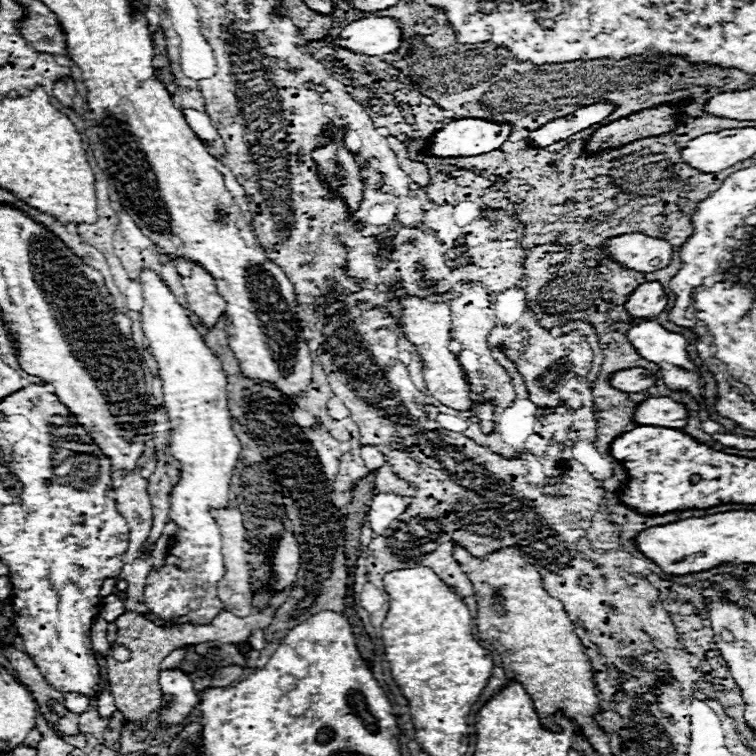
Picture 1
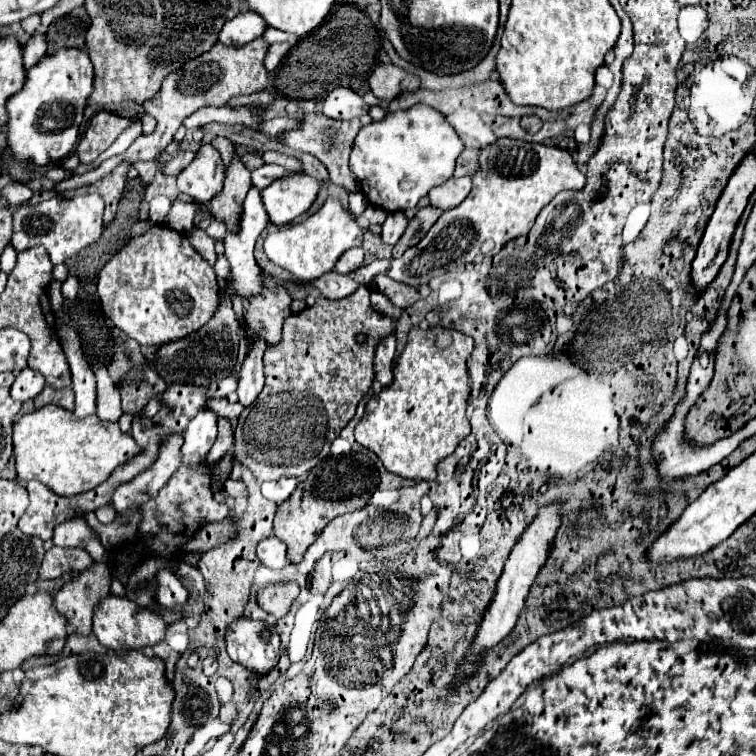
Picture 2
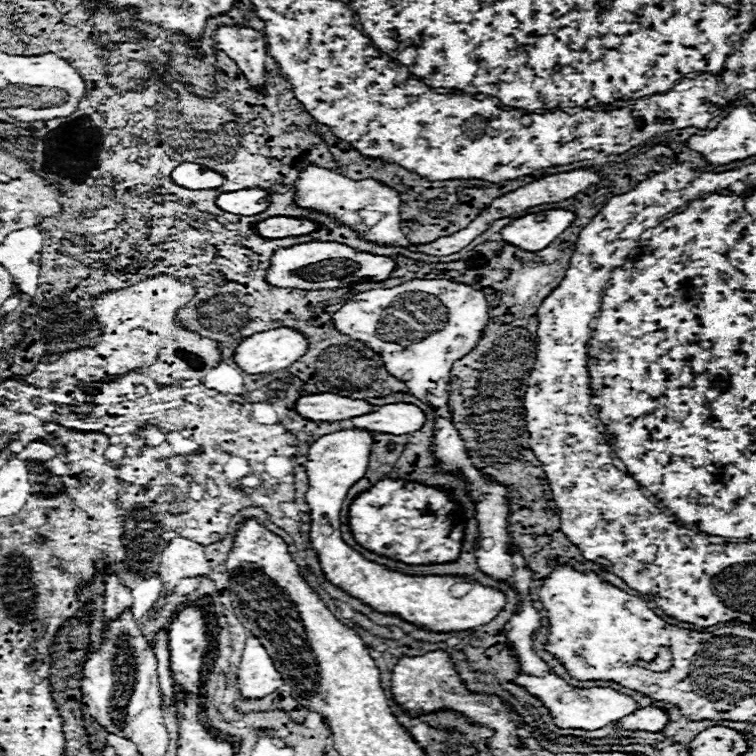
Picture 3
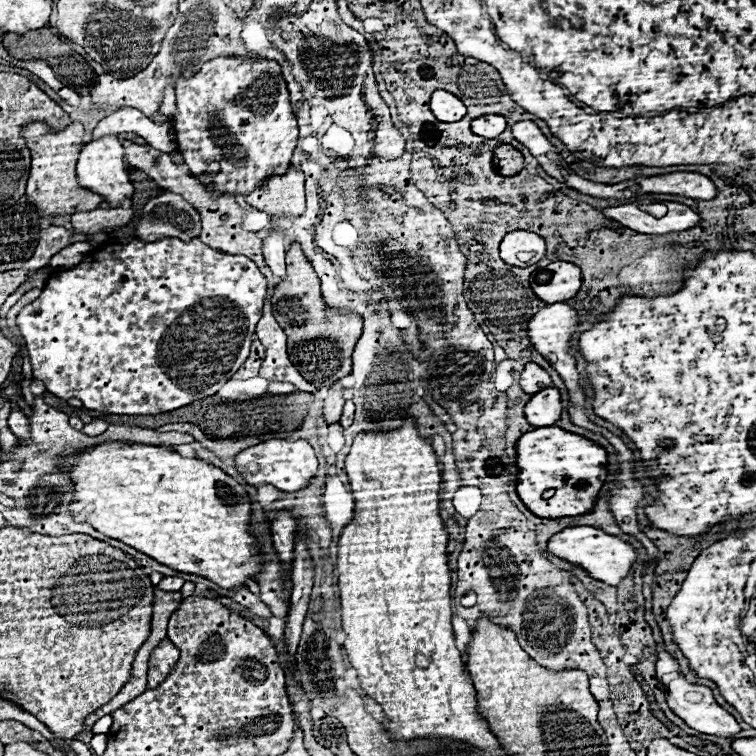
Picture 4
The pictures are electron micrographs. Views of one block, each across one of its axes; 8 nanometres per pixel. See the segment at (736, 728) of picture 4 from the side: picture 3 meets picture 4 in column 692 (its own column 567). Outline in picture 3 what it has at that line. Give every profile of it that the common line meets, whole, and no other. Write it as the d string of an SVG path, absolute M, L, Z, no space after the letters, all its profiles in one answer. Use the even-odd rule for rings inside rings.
M520 664L520 676L516 678L516 684L526 688L532 696L536 696L560 728L598 730L612 722L618 722L620 718L632 714L638 708L630 696L620 694L612 688L574 688L566 684L562 678L558 678L546 664Z

